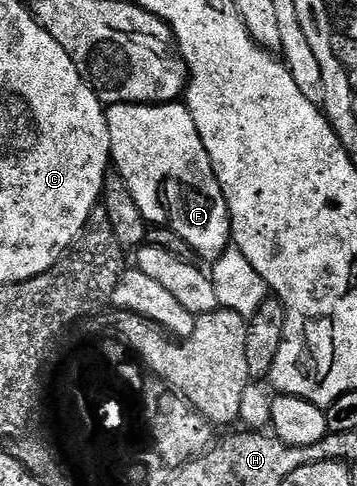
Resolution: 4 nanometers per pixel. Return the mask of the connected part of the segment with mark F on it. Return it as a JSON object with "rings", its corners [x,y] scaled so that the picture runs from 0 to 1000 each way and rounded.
{"rings":[[[504,208],[457,210],[448,214],[398,214],[389,210],[319,210],[297,224],[294,245],[311,280],[311,333],[325,356],[345,362],[356,387],[367,387],[367,403],[378,403],[378,420],[389,420],[389,436],[401,436],[409,459],[440,465],[476,465],[546,521],[563,531],[605,535],[619,521],[647,504],[647,475],[641,469],[641,430],[636,412],[625,403],[625,387],[602,362],[602,346],[591,337],[591,321],[580,321],[580,305],[569,305],[569,288],[557,280],[557,263],[546,263],[546,247],[535,239],[529,220]]]}

